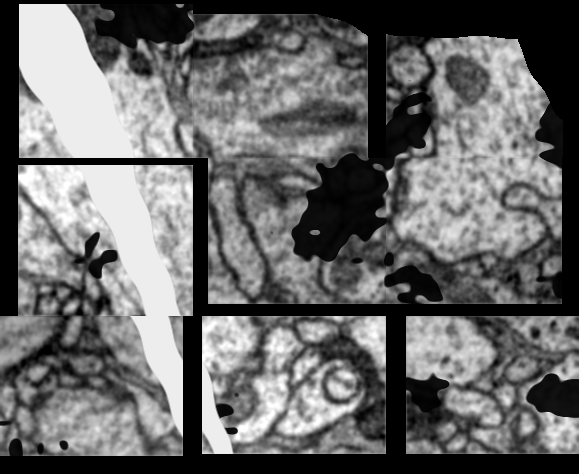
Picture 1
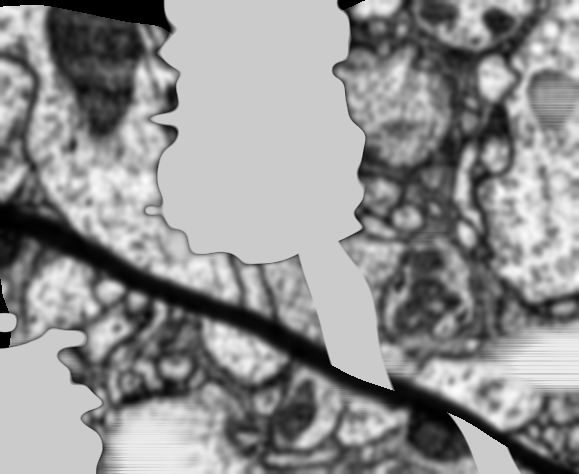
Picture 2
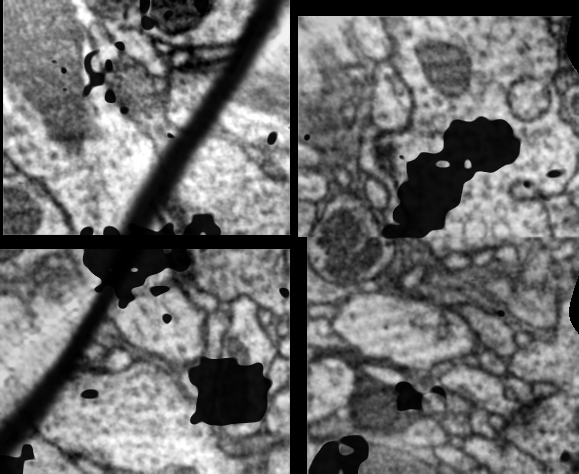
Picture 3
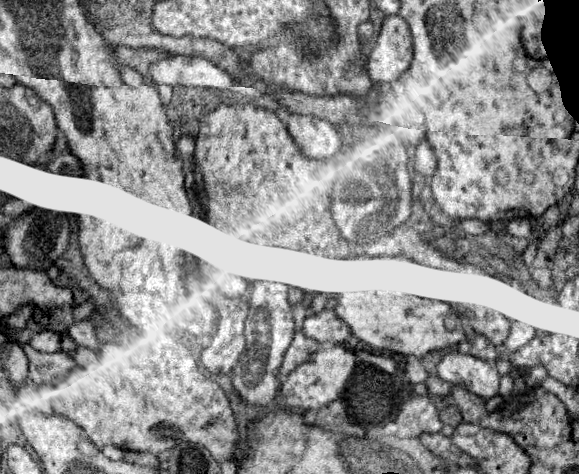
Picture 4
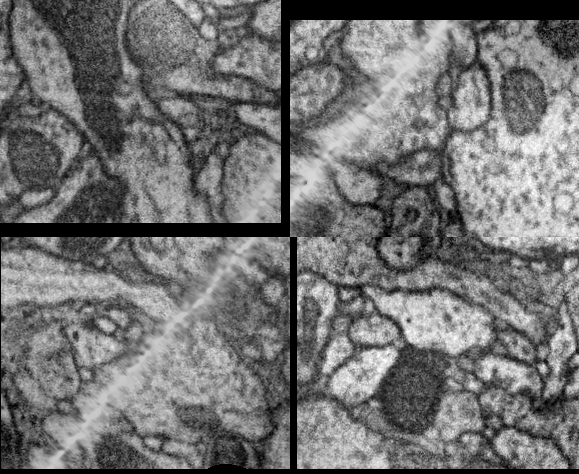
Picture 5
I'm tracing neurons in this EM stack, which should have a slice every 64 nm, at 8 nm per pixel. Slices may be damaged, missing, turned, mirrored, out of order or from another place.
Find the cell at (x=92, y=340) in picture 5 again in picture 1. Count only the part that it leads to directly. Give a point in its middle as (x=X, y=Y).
(x=7, y=396)

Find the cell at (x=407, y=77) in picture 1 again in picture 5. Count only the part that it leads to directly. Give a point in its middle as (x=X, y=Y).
(x=464, y=39)

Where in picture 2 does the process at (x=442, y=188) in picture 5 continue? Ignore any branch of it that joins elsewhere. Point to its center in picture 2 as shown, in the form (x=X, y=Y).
(x=469, y=239)

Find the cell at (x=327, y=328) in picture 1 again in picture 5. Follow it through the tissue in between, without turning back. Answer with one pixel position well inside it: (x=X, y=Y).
(x=375, y=331)

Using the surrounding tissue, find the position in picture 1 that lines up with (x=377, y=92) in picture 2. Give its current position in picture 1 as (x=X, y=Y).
(x=287, y=87)

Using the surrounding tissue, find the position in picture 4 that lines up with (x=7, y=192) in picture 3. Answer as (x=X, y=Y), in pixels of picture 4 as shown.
(x=3, y=106)

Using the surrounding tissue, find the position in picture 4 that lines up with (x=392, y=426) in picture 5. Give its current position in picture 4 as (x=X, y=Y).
(x=348, y=426)

